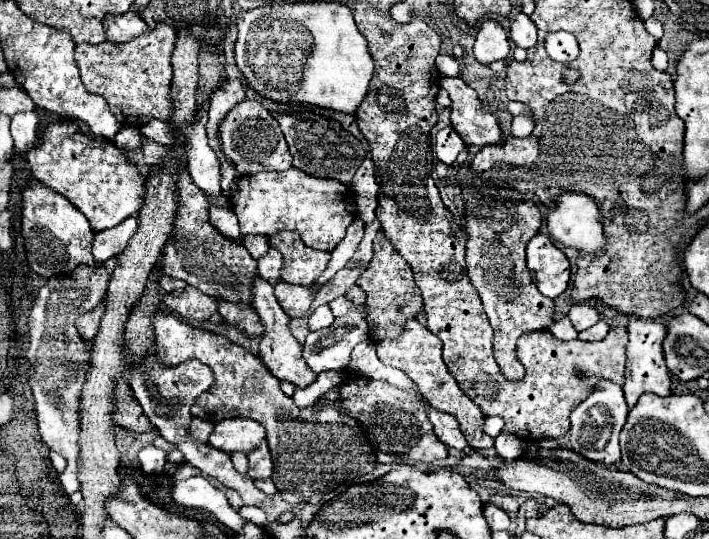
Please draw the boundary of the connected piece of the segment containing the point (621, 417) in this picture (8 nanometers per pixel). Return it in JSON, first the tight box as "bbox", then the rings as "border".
{"bbox":[569,380,627,464],"border":[[[599,380],[597,386],[591,390],[591,394],[579,402],[571,410],[571,430],[569,430],[569,446],[575,452],[581,452],[581,456],[601,462],[601,464],[615,464],[621,460],[619,450],[619,434],[627,422],[627,402],[623,396],[623,386],[613,380]]]}

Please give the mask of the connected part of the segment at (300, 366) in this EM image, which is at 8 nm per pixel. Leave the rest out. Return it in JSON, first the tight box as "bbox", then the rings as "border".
{"bbox":[253,278,317,388],"border":[[[257,278],[257,284],[253,288],[253,306],[261,318],[261,322],[265,324],[265,334],[259,342],[259,358],[263,360],[263,364],[267,364],[267,368],[279,378],[279,380],[287,380],[293,382],[297,388],[305,388],[307,384],[311,384],[317,376],[313,376],[313,372],[309,372],[309,366],[305,364],[305,360],[301,360],[301,344],[291,336],[287,324],[289,324],[289,316],[285,316],[285,310],[279,306],[275,294],[273,294],[273,286],[267,280]]]}

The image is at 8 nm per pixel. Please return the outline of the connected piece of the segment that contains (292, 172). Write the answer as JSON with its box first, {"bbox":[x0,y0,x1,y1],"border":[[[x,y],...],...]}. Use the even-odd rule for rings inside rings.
{"bbox":[231,168,357,252],"border":[[[289,168],[285,172],[259,172],[243,176],[239,180],[241,192],[231,198],[233,212],[239,218],[241,234],[263,234],[273,236],[281,230],[299,232],[301,240],[309,248],[331,252],[345,236],[347,228],[357,218],[357,202],[339,180],[315,178],[303,170]]]}

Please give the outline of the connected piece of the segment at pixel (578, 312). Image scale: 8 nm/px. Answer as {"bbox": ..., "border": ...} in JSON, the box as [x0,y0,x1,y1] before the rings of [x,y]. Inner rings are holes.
{"bbox":[569,304,599,332],"border":[[[573,304],[569,310],[569,320],[573,322],[573,328],[577,332],[587,330],[589,326],[593,326],[599,320],[599,312],[593,306],[587,304]]]}

